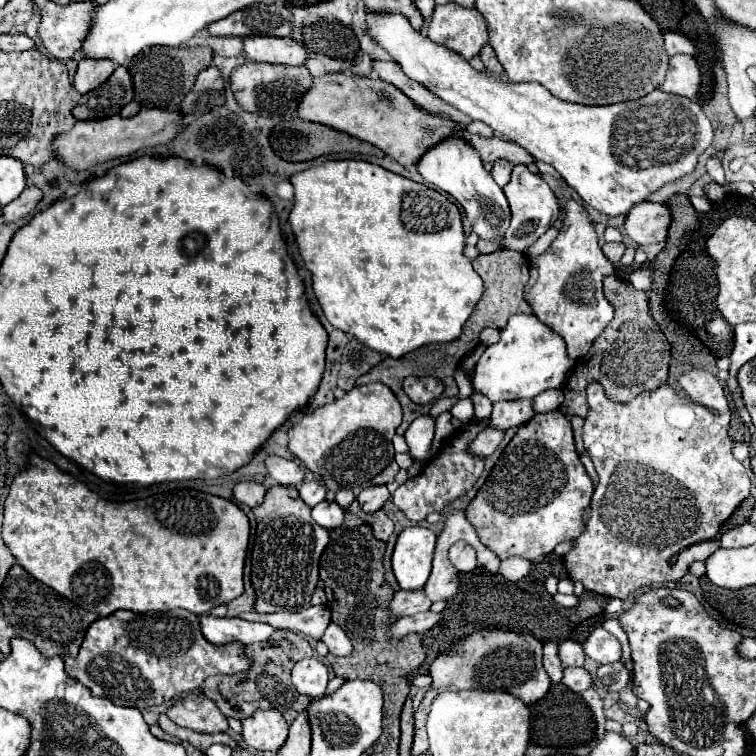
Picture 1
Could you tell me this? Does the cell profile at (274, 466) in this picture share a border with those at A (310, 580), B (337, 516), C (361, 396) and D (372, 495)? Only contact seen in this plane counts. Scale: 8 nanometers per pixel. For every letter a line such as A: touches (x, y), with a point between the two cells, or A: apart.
A: touches (283, 485)
B: apart
C: touches (299, 462)
D: apart

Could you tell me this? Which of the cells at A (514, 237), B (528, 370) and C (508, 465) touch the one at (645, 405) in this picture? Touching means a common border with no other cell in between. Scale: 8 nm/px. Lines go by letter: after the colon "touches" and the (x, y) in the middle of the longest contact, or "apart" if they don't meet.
A: apart
B: apart
C: touches (591, 496)

